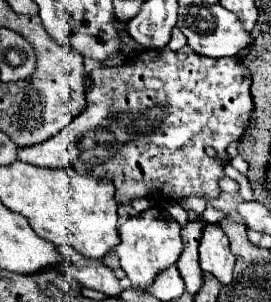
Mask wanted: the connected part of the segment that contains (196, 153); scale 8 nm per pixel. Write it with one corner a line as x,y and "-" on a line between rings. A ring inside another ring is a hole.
167,47
147,49
119,67
93,69
87,109
55,137
33,147
19,147
17,159
39,167
65,167
81,175
105,177
115,183
115,199
121,205
137,197
179,201
191,193
205,193
211,201
219,197
219,179
225,173
223,165
209,157
205,149
211,147
223,155
229,143
241,139
255,109
249,87
251,71
237,57
199,57
189,47
179,51

